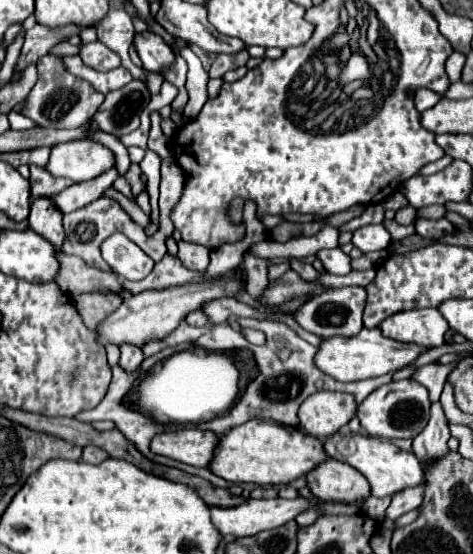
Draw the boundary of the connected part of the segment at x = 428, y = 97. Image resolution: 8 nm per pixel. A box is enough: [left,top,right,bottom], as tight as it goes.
[415,88,445,112]

